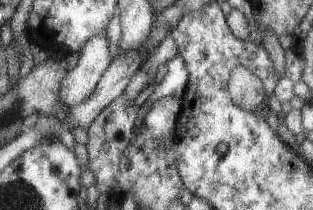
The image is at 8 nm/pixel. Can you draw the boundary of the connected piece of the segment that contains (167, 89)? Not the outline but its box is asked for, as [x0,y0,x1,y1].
[131,54,187,139]

